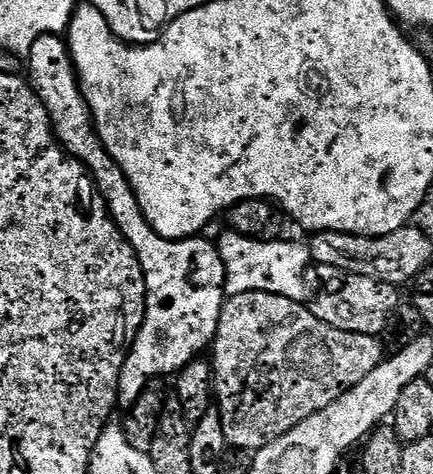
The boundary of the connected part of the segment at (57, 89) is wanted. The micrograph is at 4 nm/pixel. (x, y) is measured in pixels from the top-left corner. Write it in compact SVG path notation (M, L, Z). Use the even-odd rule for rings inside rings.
M63 36L37 38L25 64L31 67L29 83L47 108L55 139L68 154L87 167L99 195L107 204L107 213L112 222L119 227L129 246L133 246L143 267L143 277L147 283L147 312L119 375L118 403L130 406L141 398L150 380L178 374L189 361L212 347L225 303L226 270L222 255L216 245L202 238L170 240L149 226L131 183L97 134L91 107L87 105L79 84L79 74L71 60L71 49Z

